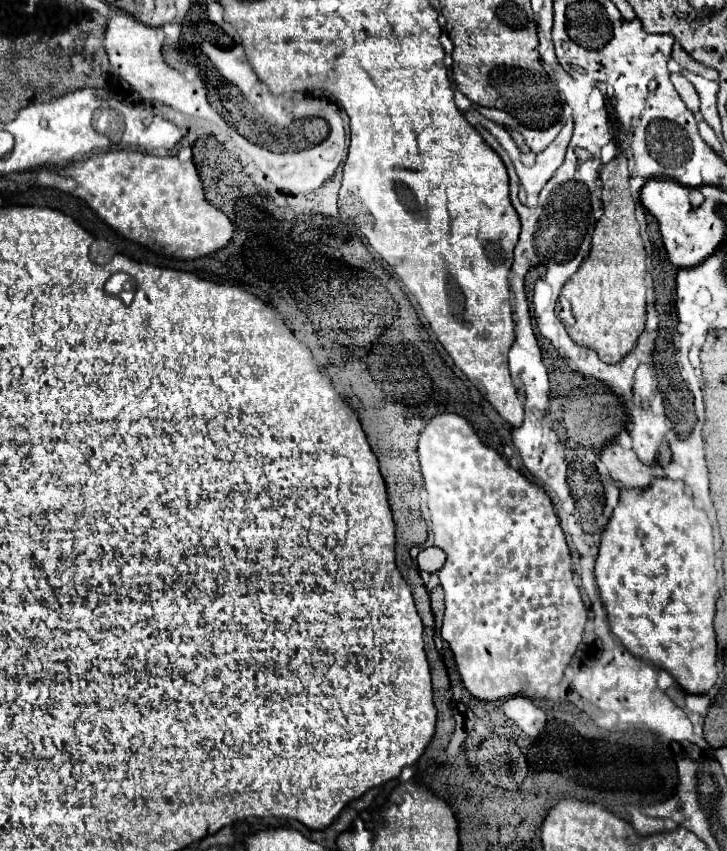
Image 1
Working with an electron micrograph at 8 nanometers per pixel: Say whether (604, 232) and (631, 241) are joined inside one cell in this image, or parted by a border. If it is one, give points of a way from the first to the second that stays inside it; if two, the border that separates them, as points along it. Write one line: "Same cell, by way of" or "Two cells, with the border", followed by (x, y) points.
Same cell, by way of (617, 238)

